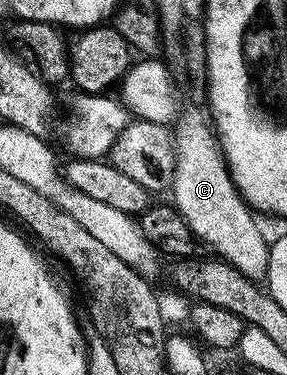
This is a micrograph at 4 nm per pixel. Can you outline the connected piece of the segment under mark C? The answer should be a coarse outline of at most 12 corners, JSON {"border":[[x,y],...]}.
{"border":[[186,113],[173,204],[212,254],[262,280],[270,257],[216,134]]}

